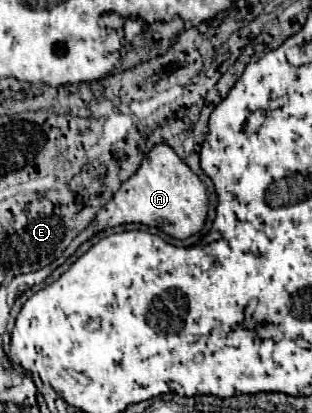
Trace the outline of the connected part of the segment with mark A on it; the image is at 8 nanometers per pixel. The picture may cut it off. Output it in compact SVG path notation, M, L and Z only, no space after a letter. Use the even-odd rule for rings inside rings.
M158 144L142 160L134 176L122 182L114 198L102 206L94 222L80 234L92 238L104 228L114 228L120 224L146 224L164 230L168 236L184 240L202 230L208 214L208 194L200 178L176 156L168 144ZM184 214L184 216L182 216Z

